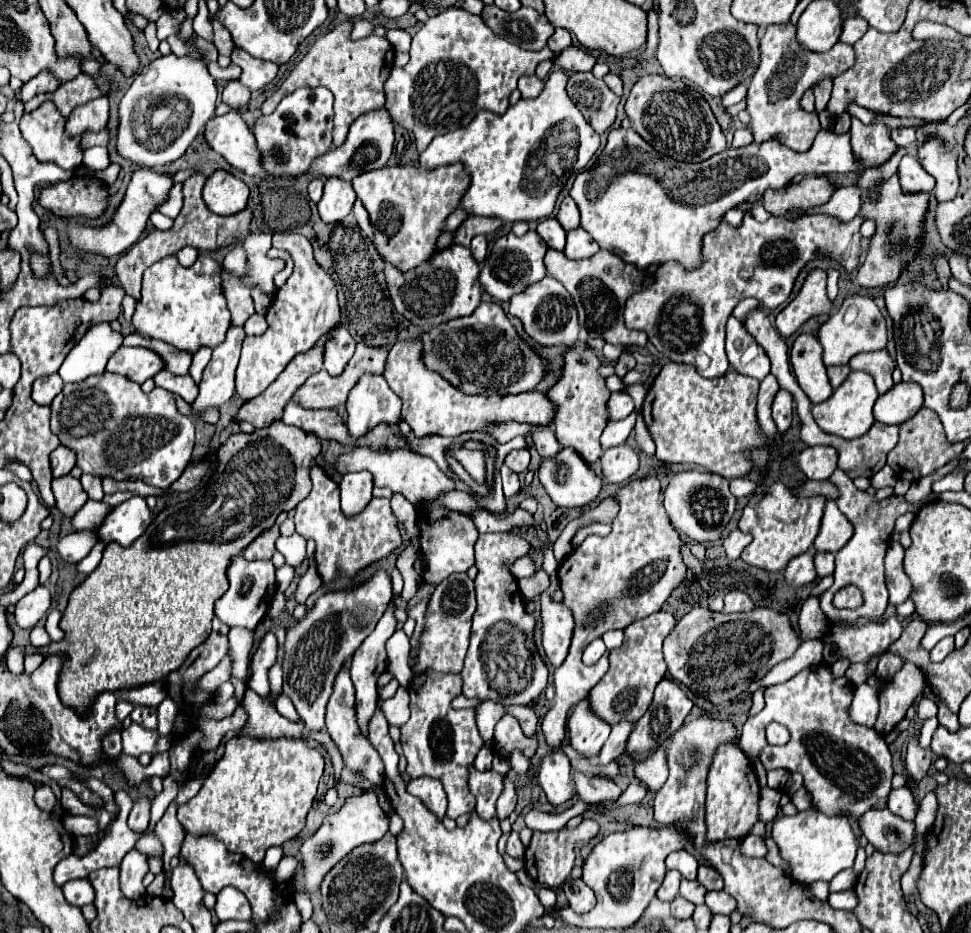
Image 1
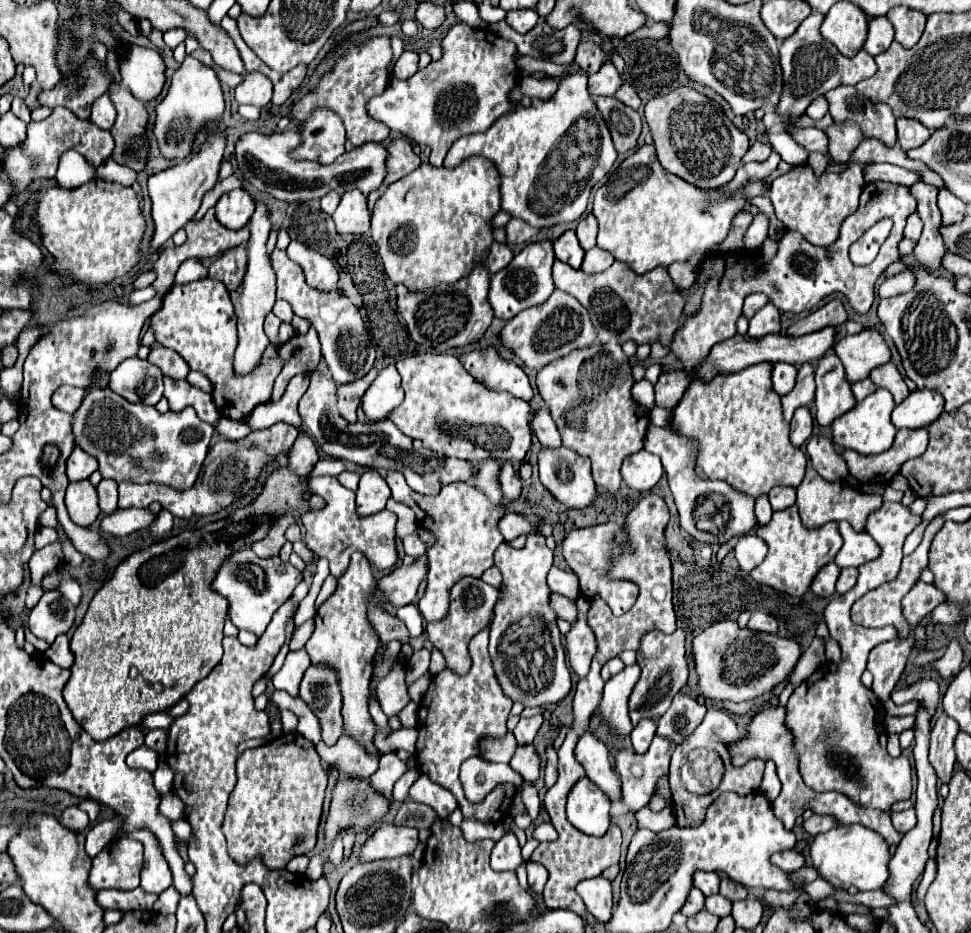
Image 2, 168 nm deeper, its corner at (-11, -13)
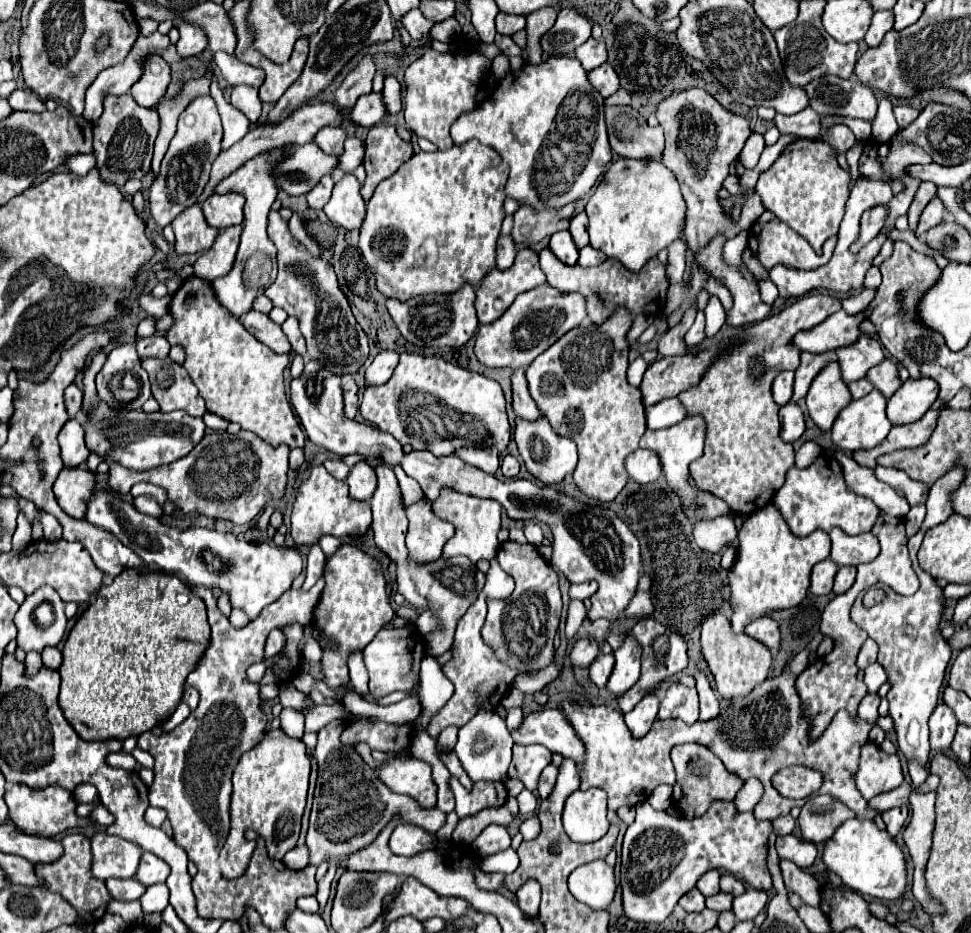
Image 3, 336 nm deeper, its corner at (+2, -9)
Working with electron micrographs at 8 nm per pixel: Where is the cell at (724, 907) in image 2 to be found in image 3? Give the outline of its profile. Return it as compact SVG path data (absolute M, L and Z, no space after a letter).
M718 893L718 895L712 895L712 897L708 897L706 899L706 907L708 909L712 909L712 911L728 911L728 909L732 909L732 895L728 895L728 893Z

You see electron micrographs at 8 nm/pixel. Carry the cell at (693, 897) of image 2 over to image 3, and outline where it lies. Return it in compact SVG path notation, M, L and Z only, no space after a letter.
M694 889L694 891L690 891L690 893L686 893L682 899L680 899L680 905L688 911L688 913L700 913L706 905L704 905L704 895L698 891L698 889Z

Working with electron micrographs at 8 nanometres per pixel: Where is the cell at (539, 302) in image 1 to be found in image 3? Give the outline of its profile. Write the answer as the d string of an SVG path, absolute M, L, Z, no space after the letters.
M548 283L522 293L512 307L494 323L480 325L474 353L486 367L528 367L540 353L544 353L566 331L580 325L586 317L586 303L580 293L562 293Z

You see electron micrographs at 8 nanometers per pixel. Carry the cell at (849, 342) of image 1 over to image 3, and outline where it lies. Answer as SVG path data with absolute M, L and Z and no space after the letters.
M862 335L854 345L836 349L836 355L838 363L842 363L842 379L846 383L866 377L868 369L884 361L882 345L870 335Z

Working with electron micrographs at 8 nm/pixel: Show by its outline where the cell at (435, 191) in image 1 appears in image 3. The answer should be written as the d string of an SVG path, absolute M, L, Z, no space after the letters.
M466 141L446 151L412 155L400 169L384 179L366 205L366 219L360 227L360 249L376 277L378 291L388 299L408 301L428 293L456 293L462 285L478 287L484 275L496 269L496 241L500 235L504 213L504 183L508 181L508 165L500 155L480 143Z

